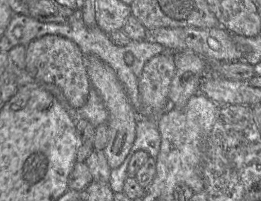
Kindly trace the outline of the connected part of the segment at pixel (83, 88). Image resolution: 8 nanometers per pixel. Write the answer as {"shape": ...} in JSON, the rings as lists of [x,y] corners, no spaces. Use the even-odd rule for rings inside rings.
{"shape":[[[44,35],[26,46],[25,70],[38,82],[56,85],[71,107],[78,109],[87,101],[91,83],[85,67],[85,56],[72,40],[59,35]]]}

